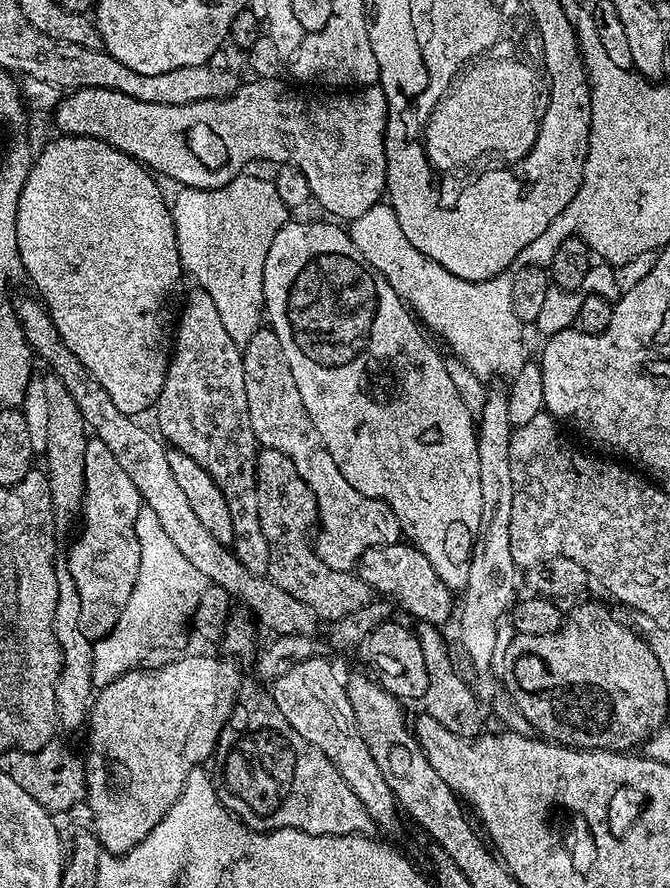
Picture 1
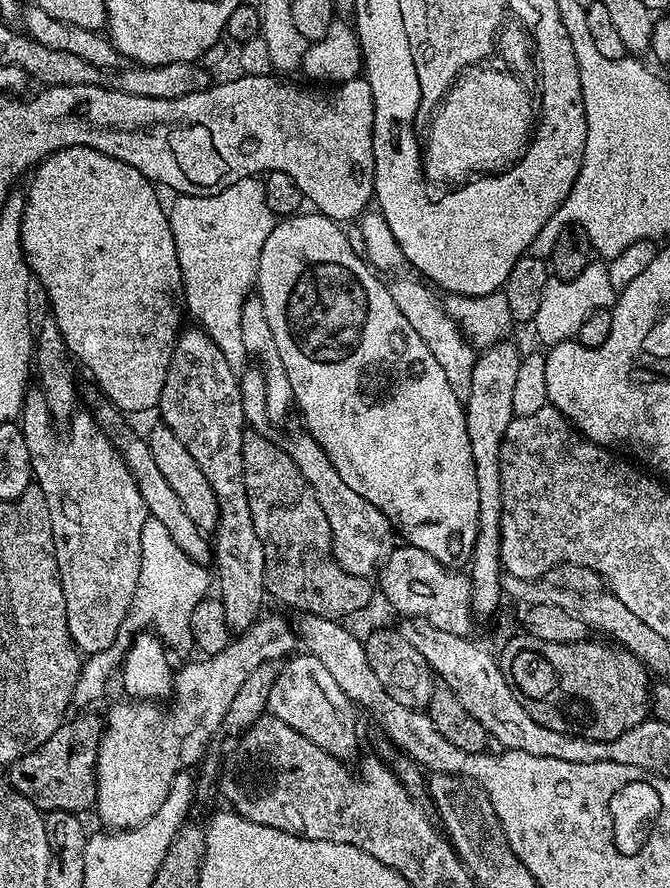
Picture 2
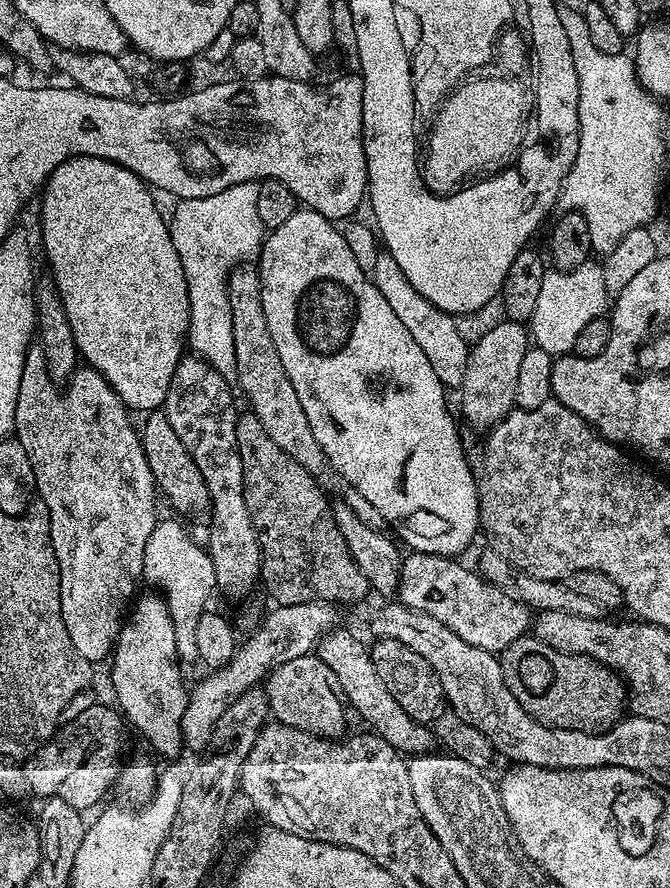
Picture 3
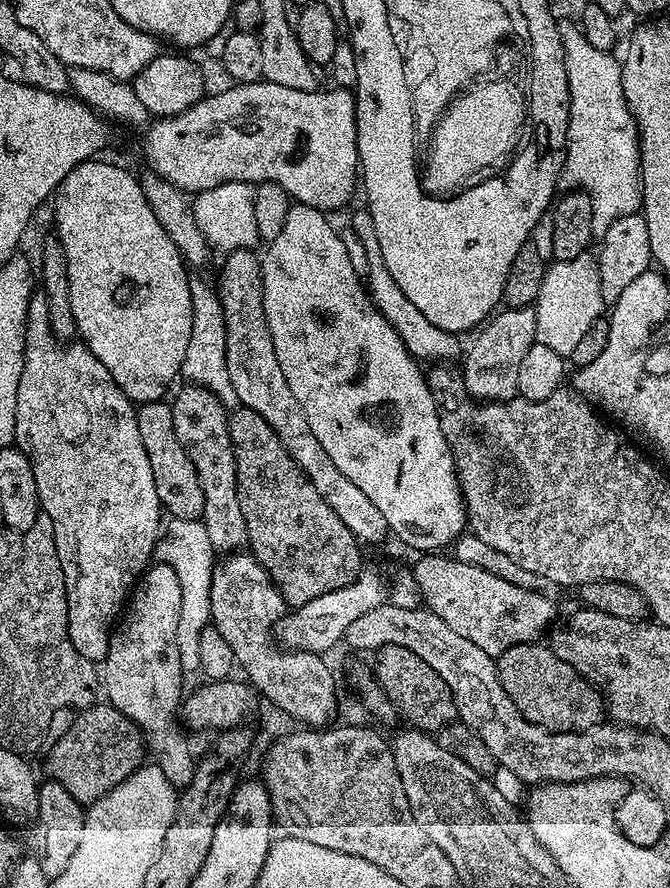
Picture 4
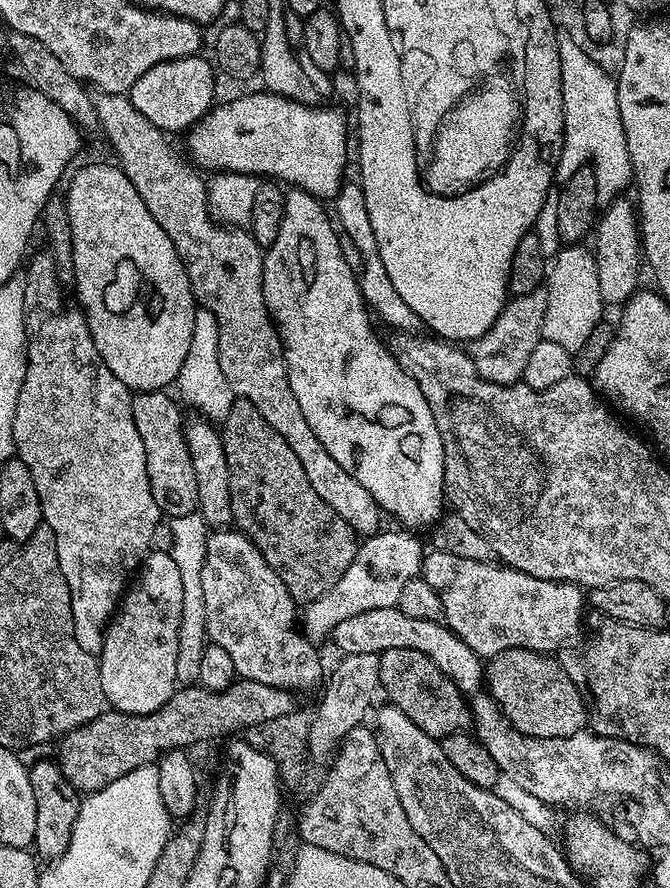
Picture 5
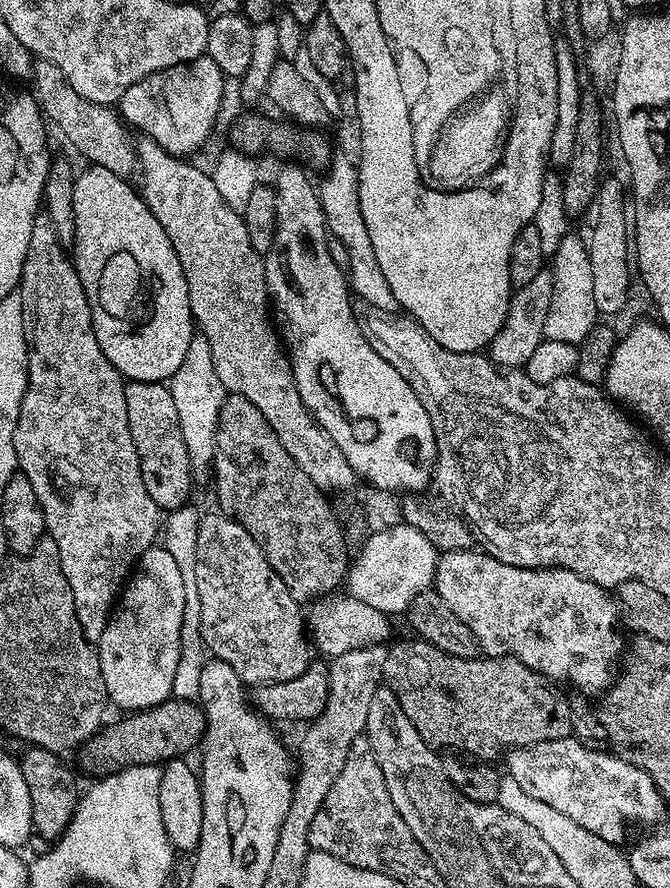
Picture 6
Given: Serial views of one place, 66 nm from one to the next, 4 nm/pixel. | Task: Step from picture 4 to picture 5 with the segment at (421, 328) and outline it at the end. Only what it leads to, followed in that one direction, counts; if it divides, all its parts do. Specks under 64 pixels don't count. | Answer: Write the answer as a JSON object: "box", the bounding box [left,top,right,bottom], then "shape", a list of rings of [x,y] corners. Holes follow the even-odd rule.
{"box":[334,182,422,334],"shape":[[[345,182],[340,188],[340,193],[334,197],[334,220],[342,233],[343,239],[352,243],[354,251],[360,255],[360,268],[358,279],[360,281],[360,292],[364,295],[364,303],[370,309],[371,315],[377,321],[396,328],[400,334],[416,334],[421,331],[422,325],[418,314],[402,302],[402,297],[398,295],[398,290],[394,290],[394,282],[386,274],[386,265],[382,263],[382,254],[378,254],[378,241],[374,239],[374,229],[370,227],[370,214],[366,214],[366,198],[359,183]],[[344,231],[344,232],[343,232]],[[348,239],[348,240],[347,240]],[[377,316],[377,317],[376,317]]]}

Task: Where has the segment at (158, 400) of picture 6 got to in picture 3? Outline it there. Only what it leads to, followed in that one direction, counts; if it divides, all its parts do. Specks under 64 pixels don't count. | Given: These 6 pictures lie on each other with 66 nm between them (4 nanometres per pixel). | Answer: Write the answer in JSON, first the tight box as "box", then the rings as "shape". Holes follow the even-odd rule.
{"box":[139,411,212,521],"shape":[[[163,411],[147,413],[143,420],[144,428],[139,429],[140,445],[156,480],[159,495],[168,496],[168,504],[174,511],[181,512],[192,520],[207,521],[212,511],[212,503],[210,490],[206,490],[206,478],[202,478],[202,470],[194,466],[194,458],[190,458],[186,446],[182,446],[178,434],[174,434],[174,426],[170,426]]]}

